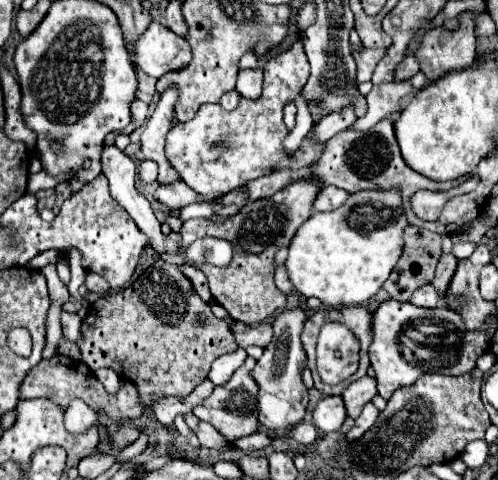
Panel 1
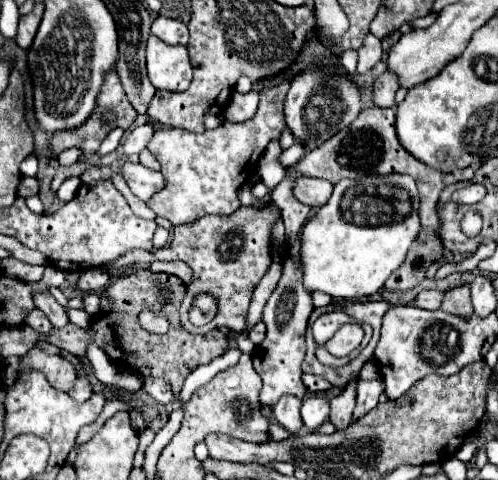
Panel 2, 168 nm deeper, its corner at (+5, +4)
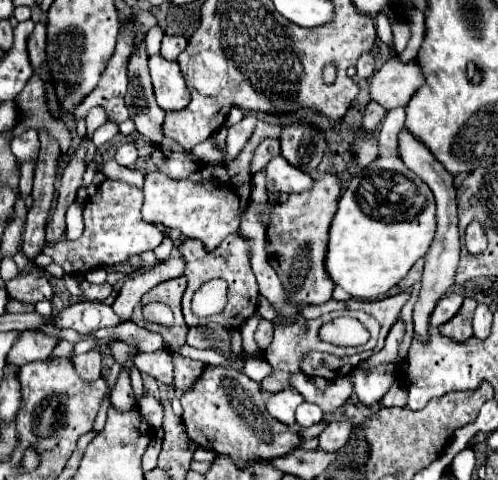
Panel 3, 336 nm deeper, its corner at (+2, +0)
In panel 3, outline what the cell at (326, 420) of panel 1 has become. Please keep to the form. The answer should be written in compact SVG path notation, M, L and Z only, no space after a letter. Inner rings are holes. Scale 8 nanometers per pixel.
M302 402L298 408L296 408L296 424L300 428L308 428L312 424L318 424L320 420L324 418L322 410L316 406L316 404L310 404L310 402Z

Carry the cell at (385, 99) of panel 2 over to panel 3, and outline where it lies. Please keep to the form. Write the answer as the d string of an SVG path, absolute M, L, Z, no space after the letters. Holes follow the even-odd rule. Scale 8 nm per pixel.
M368 104L360 128L370 134L370 132L374 132L380 126L380 122L384 120L384 116L386 116L386 110L384 108L378 108L376 104Z

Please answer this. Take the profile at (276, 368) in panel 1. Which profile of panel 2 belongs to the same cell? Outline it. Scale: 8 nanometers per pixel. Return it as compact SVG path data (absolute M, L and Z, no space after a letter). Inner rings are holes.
M283 258L283 276L271 294L263 310L263 322L267 326L267 338L253 350L253 366L263 378L261 404L273 408L281 396L293 394L297 398L305 396L305 386L301 382L301 362L305 358L305 328L309 314L313 312L311 294L303 288L299 280L299 262Z

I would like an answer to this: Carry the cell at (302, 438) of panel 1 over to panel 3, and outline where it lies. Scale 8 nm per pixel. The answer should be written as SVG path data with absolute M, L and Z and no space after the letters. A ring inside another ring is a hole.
M284 388L276 394L272 394L266 402L266 410L276 418L280 420L282 424L286 426L294 426L294 410L298 404L302 404L304 398L302 394L296 390L296 388Z

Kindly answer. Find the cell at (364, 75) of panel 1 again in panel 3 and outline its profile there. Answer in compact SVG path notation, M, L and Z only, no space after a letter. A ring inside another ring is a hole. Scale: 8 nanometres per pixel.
M364 52L356 64L356 70L358 70L358 78L366 80L374 74L374 58L372 58L372 52Z

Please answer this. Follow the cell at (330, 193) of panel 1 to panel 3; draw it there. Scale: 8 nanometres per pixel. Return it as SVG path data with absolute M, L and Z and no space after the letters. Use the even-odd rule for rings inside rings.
M282 156L272 158L266 166L266 190L268 192L302 192L314 184L314 180L302 170L286 164Z

